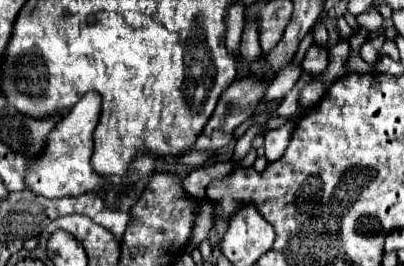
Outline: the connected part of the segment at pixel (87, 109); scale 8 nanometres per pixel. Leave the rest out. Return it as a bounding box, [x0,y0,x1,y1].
[27,92,105,198]

